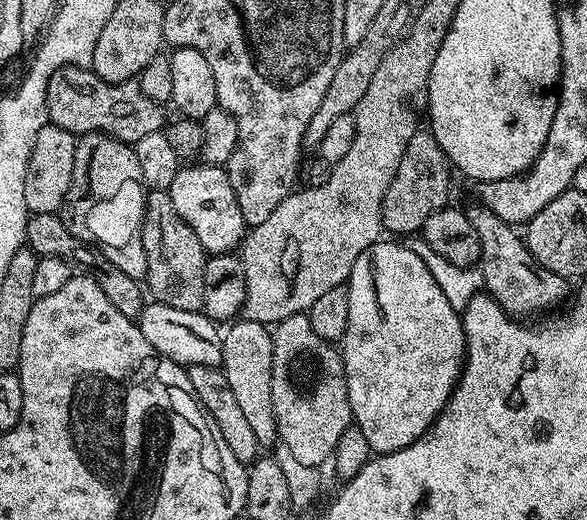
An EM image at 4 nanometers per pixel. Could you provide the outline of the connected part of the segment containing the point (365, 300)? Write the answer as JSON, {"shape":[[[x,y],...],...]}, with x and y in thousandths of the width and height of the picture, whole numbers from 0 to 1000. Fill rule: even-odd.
{"shape":[[[659,460],[637,465],[630,475],[624,475],[624,483],[617,483],[617,490],[610,490],[600,515],[600,527],[595,529],[589,542],[589,554],[596,590],[593,592],[593,627],[583,650],[583,685],[603,817],[615,825],[635,873],[685,867],[704,856],[741,813],[743,800],[756,788],[767,760],[777,750],[777,737],[784,729],[784,713],[790,706],[794,685],[794,652],[790,650],[790,621],[785,604],[780,600],[772,573],[760,569],[753,552],[746,552],[746,544],[739,544],[739,529],[733,529],[733,521],[726,521],[726,506],[719,506],[719,498],[712,498],[712,490],[705,490],[705,483],[698,483],[693,469],[673,471],[671,465],[659,463]]]}

